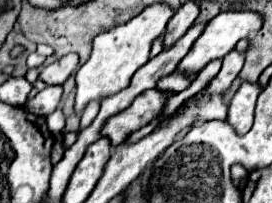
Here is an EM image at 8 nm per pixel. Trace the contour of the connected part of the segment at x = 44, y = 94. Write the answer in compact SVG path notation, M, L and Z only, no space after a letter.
M61 85L59 87L45 87L43 91L37 93L37 97L33 97L25 103L25 109L35 113L35 115L45 115L47 117L49 113L53 113L57 109L61 93L63 93Z

